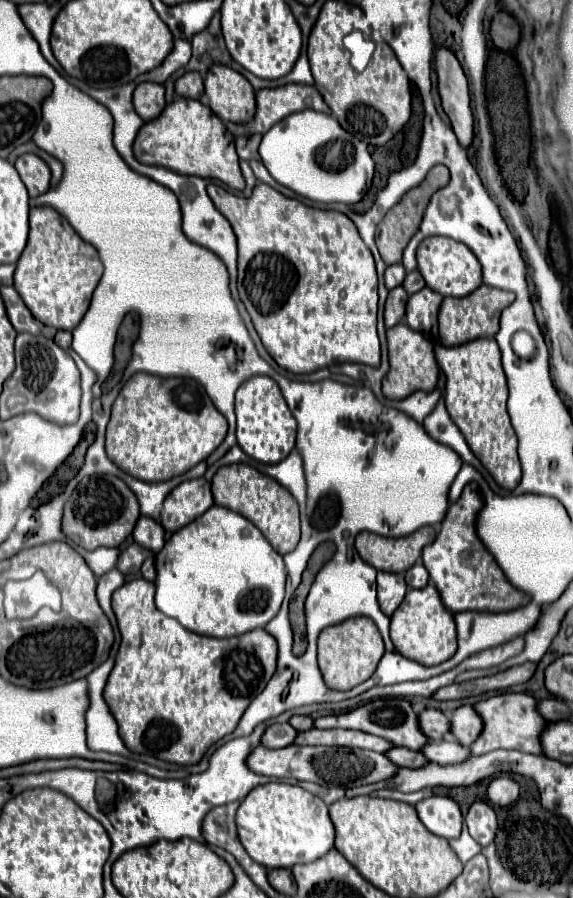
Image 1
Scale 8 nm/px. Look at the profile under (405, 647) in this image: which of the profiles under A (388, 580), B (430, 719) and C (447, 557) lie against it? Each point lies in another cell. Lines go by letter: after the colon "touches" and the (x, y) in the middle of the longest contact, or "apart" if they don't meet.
A: touches (400, 603)
B: apart
C: touches (440, 598)

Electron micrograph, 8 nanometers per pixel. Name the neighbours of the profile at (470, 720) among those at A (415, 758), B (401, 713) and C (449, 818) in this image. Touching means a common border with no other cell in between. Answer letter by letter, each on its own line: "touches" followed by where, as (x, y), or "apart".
A: apart
B: apart
C: apart

